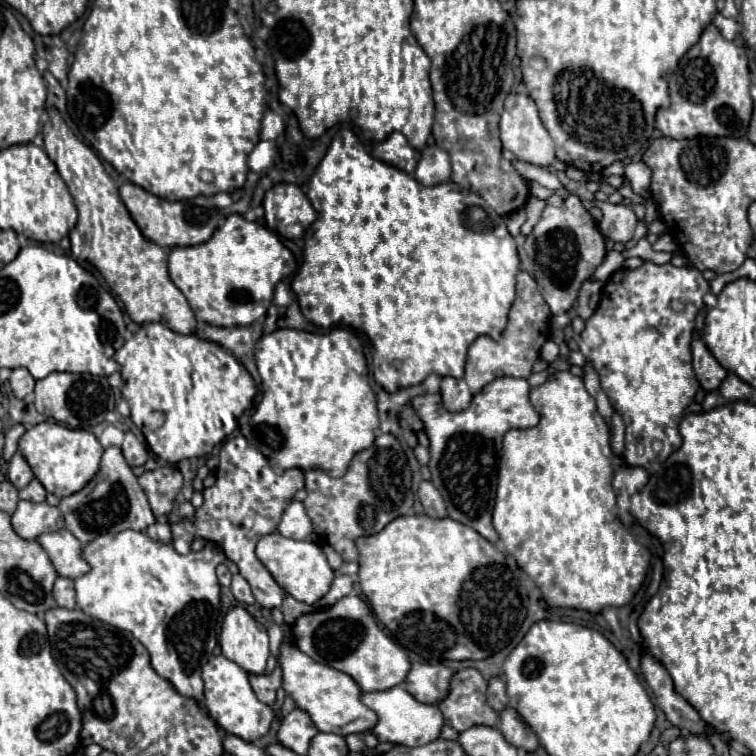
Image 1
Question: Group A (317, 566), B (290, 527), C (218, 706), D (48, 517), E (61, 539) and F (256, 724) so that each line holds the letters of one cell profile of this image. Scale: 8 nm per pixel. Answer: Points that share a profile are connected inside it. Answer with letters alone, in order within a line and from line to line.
A
B
C F
D
E

